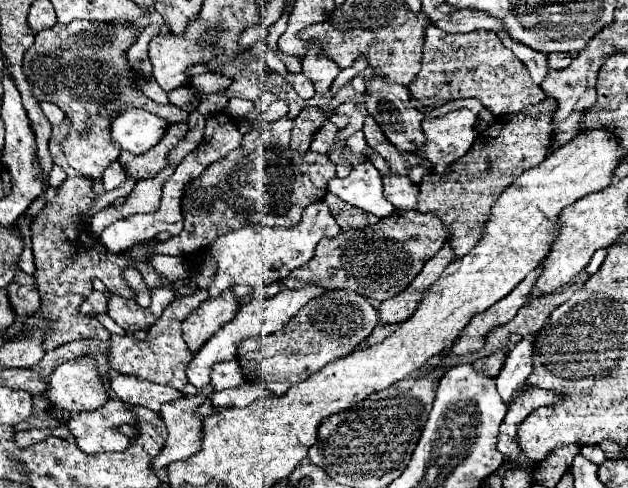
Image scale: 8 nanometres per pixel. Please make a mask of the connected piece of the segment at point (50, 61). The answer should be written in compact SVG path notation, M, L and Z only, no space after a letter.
M71 21L69 25L55 23L35 35L35 43L23 57L23 73L37 101L51 101L71 117L71 129L63 141L63 153L69 165L97 183L103 171L119 157L119 147L111 143L107 127L111 113L139 107L159 113L169 123L179 123L179 117L187 117L177 105L159 105L135 87L133 73L125 61L125 51L133 45L133 39L135 33L127 25L93 21Z

